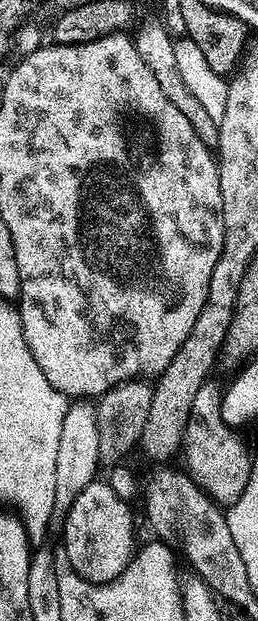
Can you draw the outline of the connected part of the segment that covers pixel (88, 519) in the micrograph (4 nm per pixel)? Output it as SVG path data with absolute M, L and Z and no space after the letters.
M103 480L91 481L74 499L74 507L70 507L67 517L63 518L64 549L63 556L68 558L70 567L84 581L92 585L104 585L108 581L118 579L138 548L136 541L136 525L132 522L132 508L113 491L111 484Z

